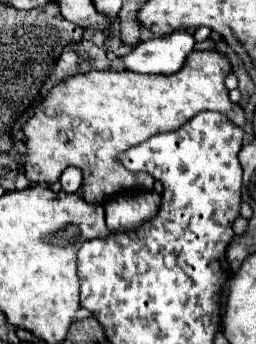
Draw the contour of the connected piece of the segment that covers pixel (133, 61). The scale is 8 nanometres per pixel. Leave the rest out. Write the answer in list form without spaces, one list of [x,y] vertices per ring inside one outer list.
[[[178,30],[170,36],[140,42],[132,52],[122,56],[122,62],[130,72],[172,74],[184,66],[184,60],[194,50],[194,44],[194,36]]]

